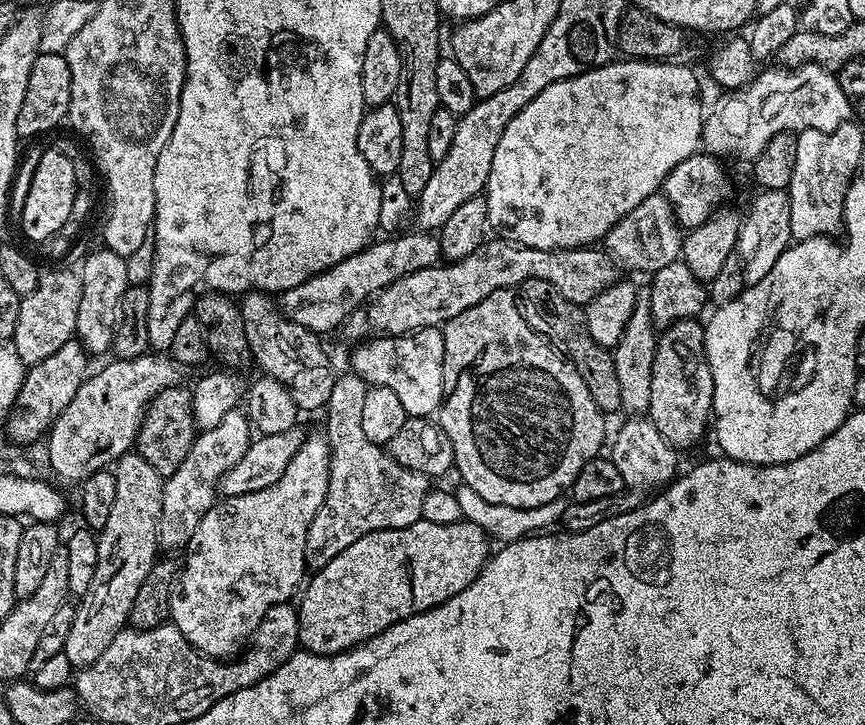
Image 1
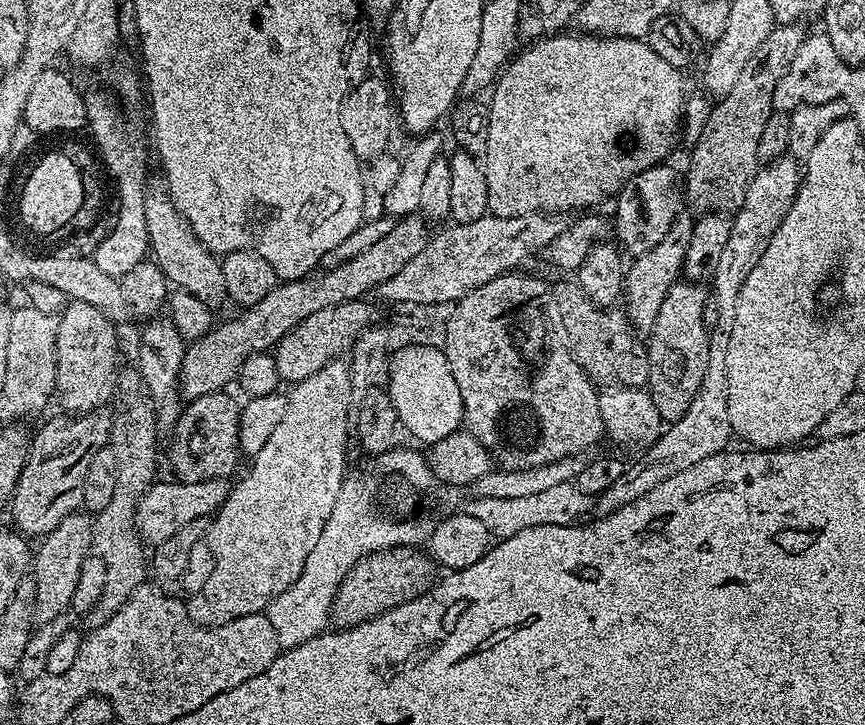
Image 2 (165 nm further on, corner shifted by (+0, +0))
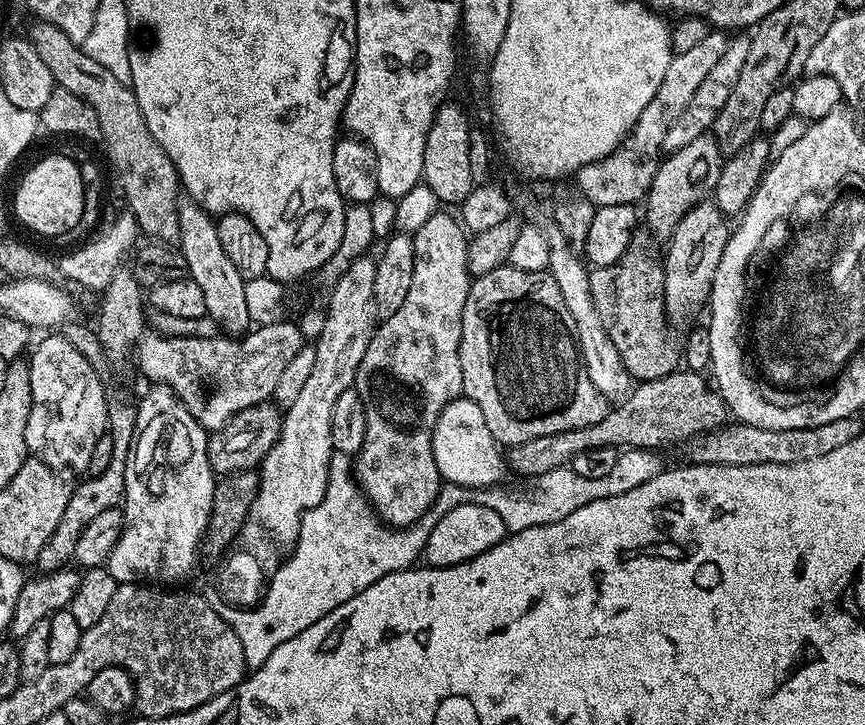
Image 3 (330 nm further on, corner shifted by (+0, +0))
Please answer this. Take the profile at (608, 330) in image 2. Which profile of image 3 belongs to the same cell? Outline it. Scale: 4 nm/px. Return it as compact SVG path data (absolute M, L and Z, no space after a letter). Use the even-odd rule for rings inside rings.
M633 242L622 254L622 258L618 258L616 264L605 268L592 268L588 277L590 278L590 294L602 318L602 326L606 334L610 334L610 342L614 342L633 381L662 379L671 372L677 371L682 364L682 352L678 344L668 337L670 325L668 316L664 313L664 266L661 257L655 256L646 245Z

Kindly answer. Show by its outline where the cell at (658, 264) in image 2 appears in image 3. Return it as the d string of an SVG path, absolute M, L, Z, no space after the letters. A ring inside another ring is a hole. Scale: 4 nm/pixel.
M710 134L694 138L694 142L682 146L682 150L674 150L661 159L642 204L643 223L644 220L648 223L654 239L667 242L674 234L674 226L682 222L684 215L715 193L718 174L724 162L718 142Z

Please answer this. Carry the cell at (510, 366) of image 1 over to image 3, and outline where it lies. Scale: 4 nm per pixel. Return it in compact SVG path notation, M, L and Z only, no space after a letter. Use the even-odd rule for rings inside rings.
M501 266L473 279L462 310L463 395L482 410L482 418L486 418L486 426L497 444L511 446L546 434L590 427L602 422L609 412L609 401L590 382L590 374L586 374L571 323L572 315L566 310L562 290L558 290L558 282L554 282L547 270L531 272Z

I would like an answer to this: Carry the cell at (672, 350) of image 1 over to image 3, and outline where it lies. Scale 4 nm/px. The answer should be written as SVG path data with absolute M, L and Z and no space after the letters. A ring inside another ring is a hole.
M703 200L694 206L674 226L674 234L666 242L668 253L663 253L664 266L664 313L668 316L669 325L691 325L700 311L705 311L712 294L714 274L718 270L718 262L722 262L722 254L728 245L730 220L711 200Z

